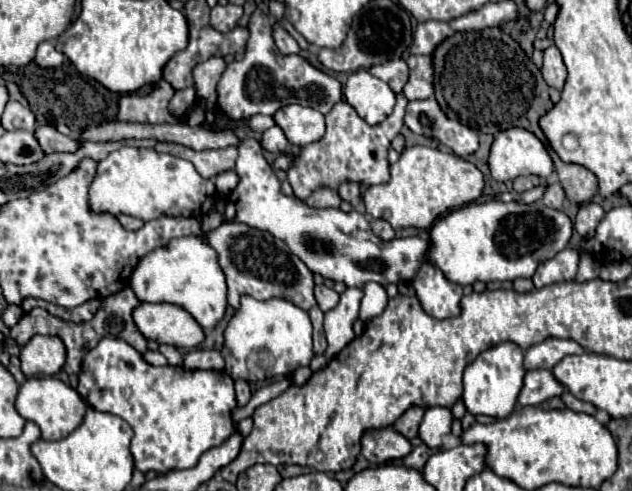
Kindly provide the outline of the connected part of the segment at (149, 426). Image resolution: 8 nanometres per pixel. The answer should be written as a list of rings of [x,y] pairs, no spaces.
[[[105,337],[99,341],[95,349],[91,349],[83,361],[83,369],[79,373],[77,393],[89,403],[89,407],[113,413],[125,419],[133,429],[130,451],[135,459],[135,467],[143,473],[147,471],[171,471],[171,469],[189,469],[199,457],[223,445],[235,431],[233,409],[237,409],[237,397],[233,389],[233,377],[225,371],[187,371],[183,367],[153,367],[149,365],[137,349],[133,349],[127,341]]]

